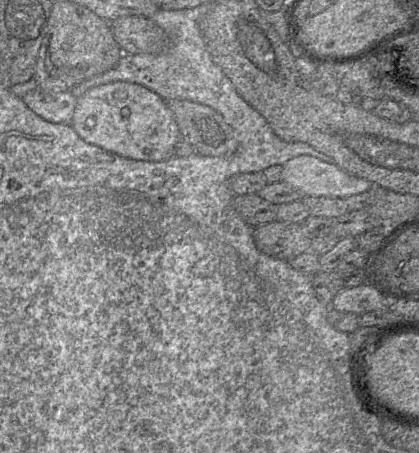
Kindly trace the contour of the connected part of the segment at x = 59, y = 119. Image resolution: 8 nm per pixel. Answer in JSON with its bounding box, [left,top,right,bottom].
[21,87,77,124]

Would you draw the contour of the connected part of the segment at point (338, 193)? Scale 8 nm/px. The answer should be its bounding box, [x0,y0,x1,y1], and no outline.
[282,155,374,199]

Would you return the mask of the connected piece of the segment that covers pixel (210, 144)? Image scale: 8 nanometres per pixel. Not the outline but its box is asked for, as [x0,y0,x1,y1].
[166,100,238,157]

